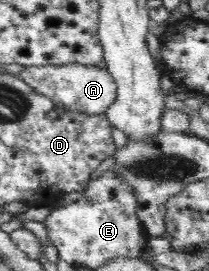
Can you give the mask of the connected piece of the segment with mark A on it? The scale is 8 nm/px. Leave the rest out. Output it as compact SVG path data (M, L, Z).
M73 63L61 66L30 66L26 67L20 77L35 92L49 97L60 107L89 116L105 113L117 96L117 85L111 73L107 72L107 69L99 69L96 65Z

